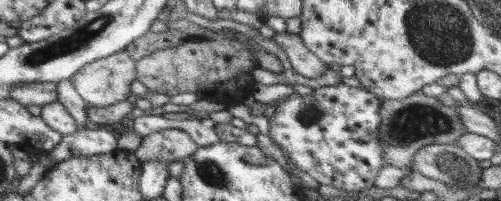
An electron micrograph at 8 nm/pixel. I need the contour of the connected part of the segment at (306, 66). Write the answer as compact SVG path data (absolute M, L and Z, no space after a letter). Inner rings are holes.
M276 33L271 39L286 52L292 64L292 74L301 75L306 80L310 80L317 79L328 69L328 65L306 48L298 34Z

